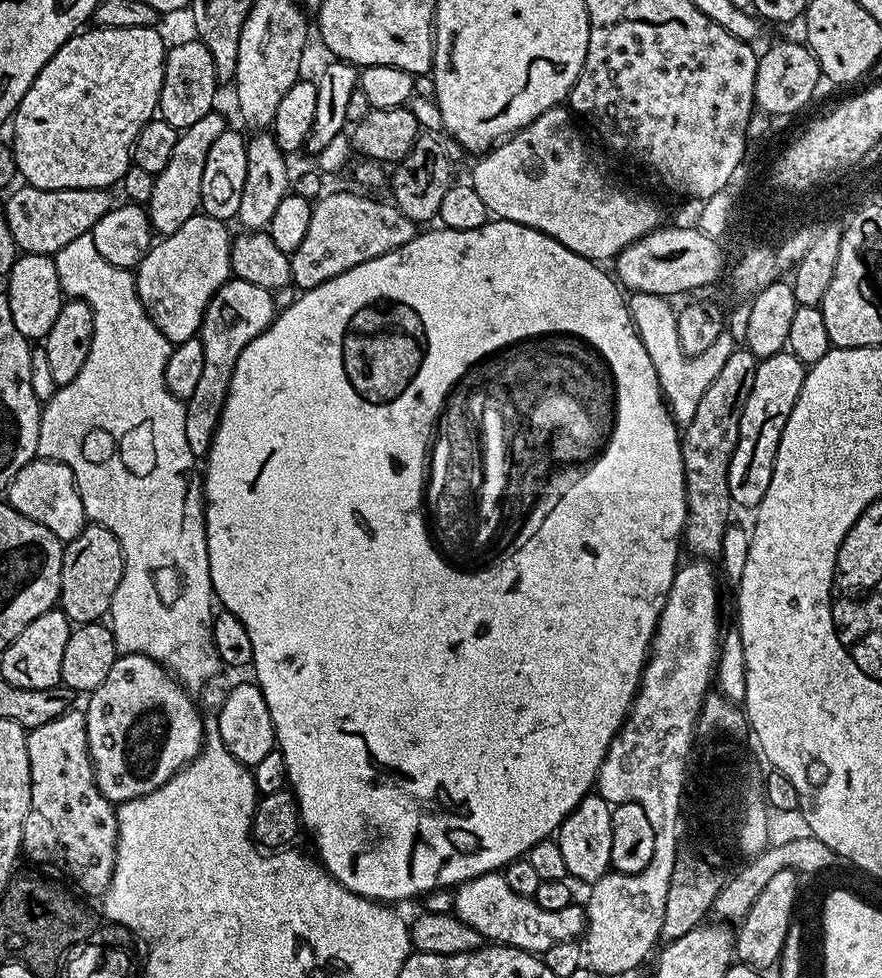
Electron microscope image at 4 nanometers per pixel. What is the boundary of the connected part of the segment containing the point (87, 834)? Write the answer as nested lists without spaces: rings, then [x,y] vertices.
[[[83,711],[63,712],[58,718],[31,729],[28,753],[30,814],[22,830],[23,855],[36,864],[49,864],[65,872],[85,897],[103,897],[116,865],[118,822],[112,801],[96,785]]]

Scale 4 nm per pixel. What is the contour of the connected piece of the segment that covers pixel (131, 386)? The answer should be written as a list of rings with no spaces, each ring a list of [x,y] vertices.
[[[91,235],[74,238],[74,242],[70,242],[61,252],[56,253],[54,259],[61,293],[68,298],[84,299],[94,314],[94,342],[90,342],[90,354],[86,358],[86,366],[78,370],[78,378],[74,378],[74,382],[69,384],[59,385],[51,400],[43,401],[38,430],[38,453],[45,460],[57,460],[70,466],[76,479],[76,488],[82,498],[85,517],[91,523],[106,526],[106,530],[110,530],[110,534],[118,538],[118,546],[122,546],[124,573],[122,582],[118,582],[118,590],[114,590],[114,602],[110,613],[110,627],[116,639],[117,649],[121,653],[133,652],[154,658],[154,662],[167,668],[185,689],[200,688],[207,680],[214,679],[219,672],[222,672],[222,665],[218,658],[218,650],[212,644],[214,593],[210,582],[210,554],[206,546],[204,494],[197,477],[195,480],[191,472],[191,468],[198,464],[198,457],[191,452],[189,442],[186,440],[185,401],[180,400],[168,388],[168,359],[174,346],[144,313],[144,307],[138,298],[135,275],[127,268],[108,264],[106,258],[98,254],[98,246],[94,246]]]

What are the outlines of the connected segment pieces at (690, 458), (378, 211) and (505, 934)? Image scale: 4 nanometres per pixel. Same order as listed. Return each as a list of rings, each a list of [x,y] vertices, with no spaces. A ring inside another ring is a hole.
[[[737,347],[726,358],[718,378],[706,386],[706,394],[698,401],[698,410],[689,424],[683,425],[680,449],[688,499],[688,517],[684,523],[683,543],[696,558],[713,558],[724,548],[724,531],[728,515],[734,511],[730,498],[730,458],[738,446],[740,415],[748,397],[750,377],[756,370],[758,357],[747,347]]]
[[[332,192],[313,203],[310,230],[306,230],[302,246],[290,253],[292,284],[297,289],[307,290],[330,278],[338,278],[338,274],[346,274],[346,270],[354,270],[354,266],[362,266],[370,258],[398,250],[398,246],[415,238],[417,221],[406,218],[391,202],[383,204],[371,200],[368,197],[371,195],[356,192]]]
[[[487,872],[455,889],[452,897],[454,915],[474,926],[480,936],[488,942],[508,944],[518,950],[543,954],[558,942],[576,940],[583,937],[586,927],[586,912],[579,903],[573,902],[562,910],[542,910],[535,899],[514,894],[510,882],[500,872]]]

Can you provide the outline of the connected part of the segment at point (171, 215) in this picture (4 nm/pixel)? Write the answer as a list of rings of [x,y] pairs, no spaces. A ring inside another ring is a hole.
[[[211,111],[200,121],[180,132],[179,140],[174,144],[173,153],[166,167],[155,175],[152,194],[146,203],[148,220],[153,231],[160,236],[169,236],[182,226],[186,219],[197,215],[200,208],[202,172],[206,166],[206,156],[210,146],[214,144],[219,134],[227,131],[225,119],[220,114]]]

